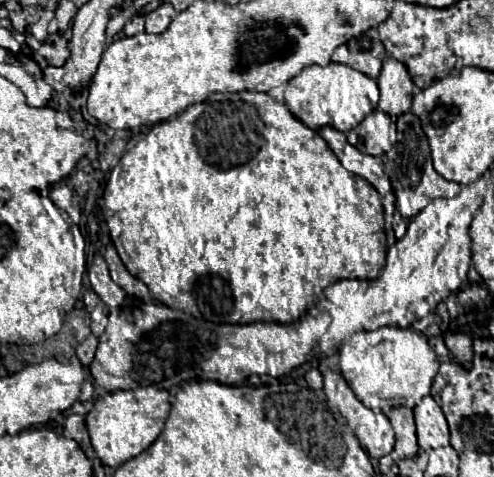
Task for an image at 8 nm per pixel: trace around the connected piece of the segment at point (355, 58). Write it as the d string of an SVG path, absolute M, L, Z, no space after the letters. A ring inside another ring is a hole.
M369 32L365 36L353 38L347 44L341 44L333 52L331 60L347 64L347 66L351 66L351 68L355 68L355 70L359 70L367 76L377 78L387 54L385 54L385 48L383 48L381 40L375 34L377 32Z

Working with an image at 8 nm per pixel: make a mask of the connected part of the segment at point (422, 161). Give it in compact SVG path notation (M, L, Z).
M405 112L397 118L397 142L393 148L383 156L385 162L385 176L389 176L391 188L397 198L397 212L403 218L413 218L417 216L431 200L437 198L453 198L461 192L461 186L457 182L449 182L443 176L439 176L433 166L431 166L431 156L429 156L429 146L427 146L427 136L421 130L421 124L413 112Z

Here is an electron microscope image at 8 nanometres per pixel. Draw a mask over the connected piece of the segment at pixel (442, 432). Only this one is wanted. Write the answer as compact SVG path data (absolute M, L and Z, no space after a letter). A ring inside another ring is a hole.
M427 394L413 410L417 424L417 442L421 450L449 446L447 424L439 404Z

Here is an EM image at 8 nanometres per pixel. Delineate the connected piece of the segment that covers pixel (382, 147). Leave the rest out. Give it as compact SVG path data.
M373 110L345 136L349 144L353 144L361 154L381 156L391 148L391 118L381 110Z

